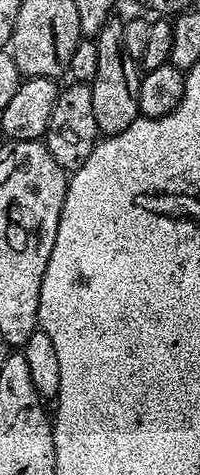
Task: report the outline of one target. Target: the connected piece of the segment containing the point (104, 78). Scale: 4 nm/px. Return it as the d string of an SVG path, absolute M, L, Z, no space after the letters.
M112 16L102 26L102 30L96 35L97 69L94 79L89 83L92 97L93 116L100 135L111 137L120 134L140 117L139 112L139 81L140 71L127 48L124 38L124 21Z

